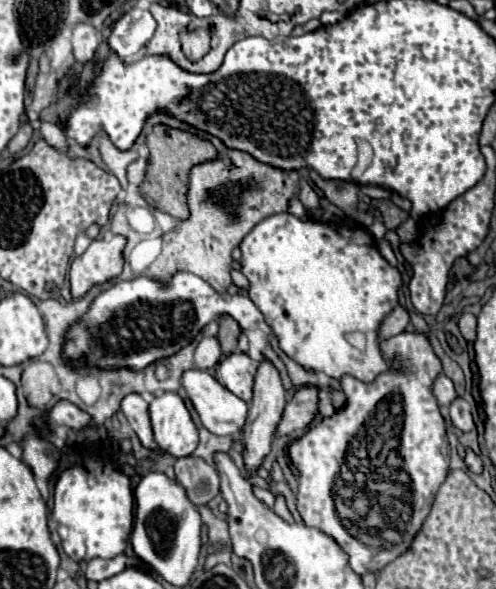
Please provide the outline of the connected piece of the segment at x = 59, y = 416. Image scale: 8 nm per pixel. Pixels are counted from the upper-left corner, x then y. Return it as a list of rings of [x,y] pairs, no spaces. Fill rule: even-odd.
[[[64,400],[58,402],[50,410],[48,418],[50,418],[50,426],[52,428],[56,428],[56,426],[70,426],[74,430],[80,430],[80,428],[84,428],[90,422],[90,416],[86,412],[82,412],[78,406],[74,406],[70,402],[64,402]]]

